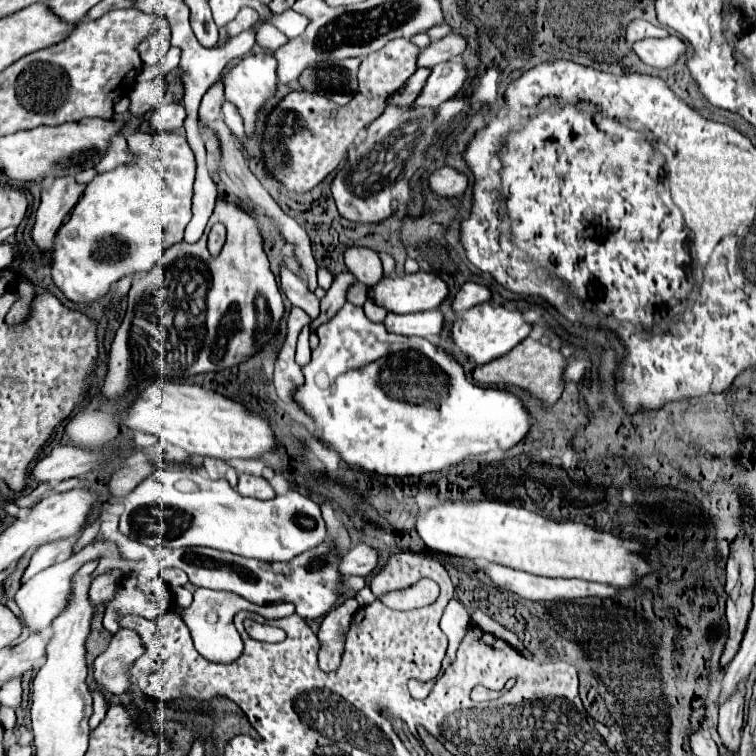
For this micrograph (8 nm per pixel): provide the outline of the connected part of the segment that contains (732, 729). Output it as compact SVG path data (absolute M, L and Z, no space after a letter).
M741 686L729 700L725 700L725 704L721 704L719 708L719 738L721 744L735 752L739 750L739 742L741 742L741 728L743 728L743 698L745 698L745 686Z

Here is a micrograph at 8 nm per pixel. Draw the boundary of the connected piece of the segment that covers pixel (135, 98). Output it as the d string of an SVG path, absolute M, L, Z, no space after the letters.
M165 74L157 76L151 82L137 82L129 92L129 114L133 118L141 118L145 112L153 110L157 104L163 102L165 92L167 92Z

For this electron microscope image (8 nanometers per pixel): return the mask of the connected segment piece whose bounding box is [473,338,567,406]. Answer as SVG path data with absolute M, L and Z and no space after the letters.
M525 338L521 344L517 344L513 350L509 350L505 356L495 358L487 364L473 368L475 382L483 386L517 386L525 392L529 392L533 398L541 400L545 406L553 406L555 400L563 392L563 366L565 356L559 350L551 350L549 346L543 346L541 342L533 338Z

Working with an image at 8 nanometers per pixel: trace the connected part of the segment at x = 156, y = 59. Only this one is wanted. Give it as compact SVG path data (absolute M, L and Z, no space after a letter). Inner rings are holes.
M153 32L151 36L147 36L139 46L137 46L137 52L143 60L143 64L147 66L155 66L161 62L161 58L169 52L169 40L165 36L161 36L159 32Z

